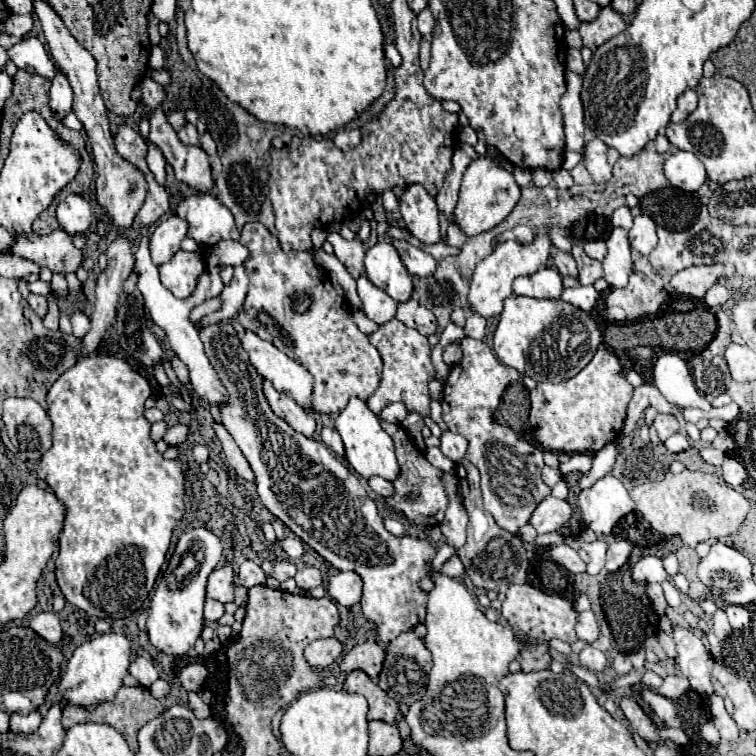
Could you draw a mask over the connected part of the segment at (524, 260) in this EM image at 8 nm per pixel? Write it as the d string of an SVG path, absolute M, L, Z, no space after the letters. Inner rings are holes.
M546 233L536 235L532 245L520 245L516 241L504 241L498 243L496 249L492 251L492 255L488 255L484 261L478 263L472 283L470 283L470 293L468 293L468 303L470 303L470 311L482 317L496 317L502 313L502 303L506 297L512 295L512 283L516 277L522 275L532 275L536 273L542 265L546 265L548 257L550 257L550 239Z

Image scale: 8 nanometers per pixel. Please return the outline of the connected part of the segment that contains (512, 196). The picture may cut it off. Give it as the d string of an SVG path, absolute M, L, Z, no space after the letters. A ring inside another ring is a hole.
M478 157L468 165L462 177L460 197L454 211L454 223L466 237L476 237L484 231L490 231L500 221L504 221L518 203L518 199L520 199L520 187L516 185L512 173L500 169L496 161L490 157Z

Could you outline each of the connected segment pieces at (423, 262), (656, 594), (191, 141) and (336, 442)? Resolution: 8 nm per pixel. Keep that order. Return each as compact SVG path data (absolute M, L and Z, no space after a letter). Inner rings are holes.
M386 237L386 239L392 241L396 251L400 253L402 263L410 271L410 275L428 277L428 275L432 275L436 271L436 259L432 255L428 255L426 251L422 251L420 247L410 245L406 239L392 239L392 237Z
M658 583L649 584L646 588L646 593L654 611L658 615L665 614L668 604L661 585Z
M184 123L184 127L178 131L178 137L180 137L180 141L182 143L186 143L186 145L200 145L198 143L198 131L196 131L196 127L192 125L192 123Z
M324 427L322 429L322 441L334 451L334 453L338 453L340 457L344 455L344 445L342 445L342 439L340 439L340 435L338 435L338 431L336 429L330 429L330 427Z

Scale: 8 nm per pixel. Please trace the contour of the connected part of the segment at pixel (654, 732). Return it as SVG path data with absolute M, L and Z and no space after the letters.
M624 697L620 701L620 707L622 707L624 717L628 719L634 733L638 733L648 743L658 743L658 729L654 727L652 719L642 711L642 707L634 699Z

